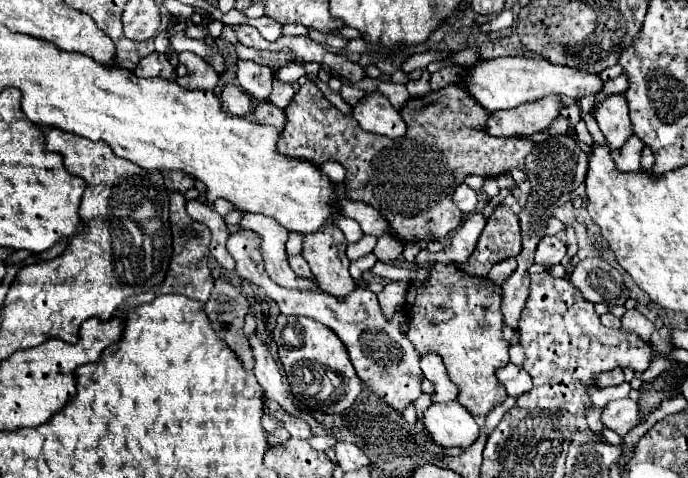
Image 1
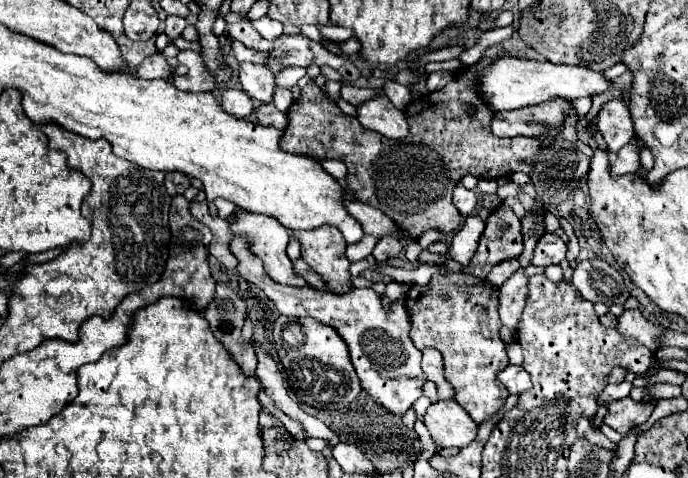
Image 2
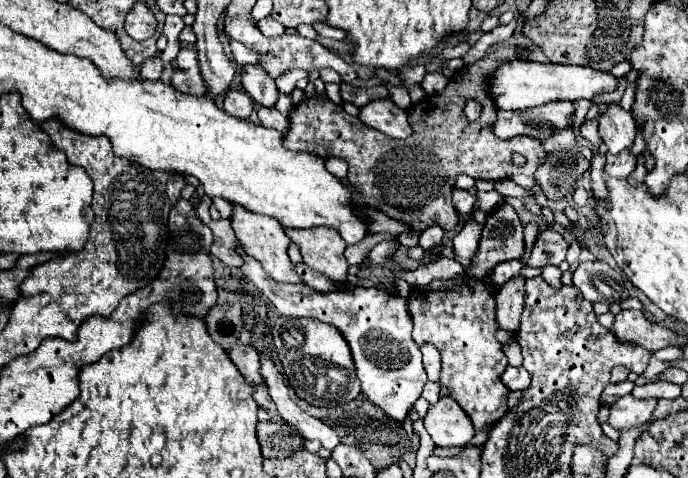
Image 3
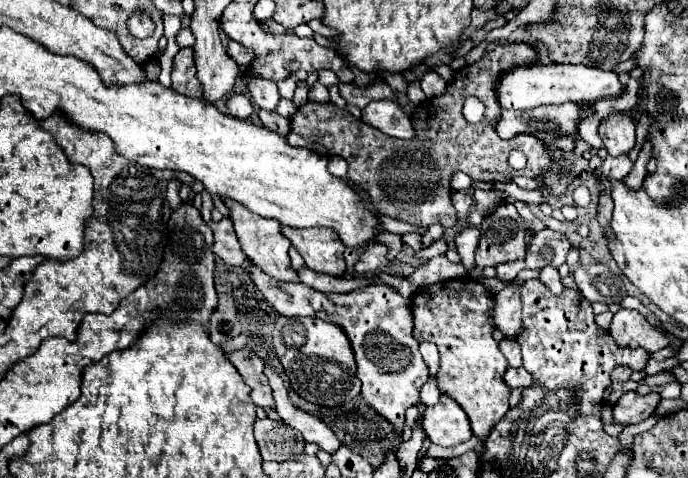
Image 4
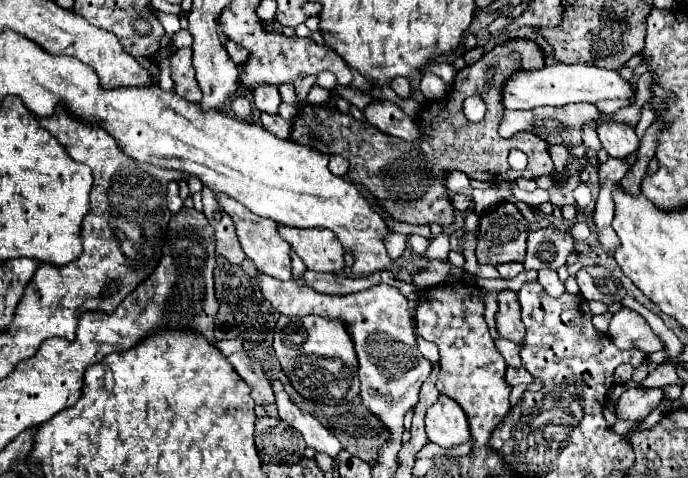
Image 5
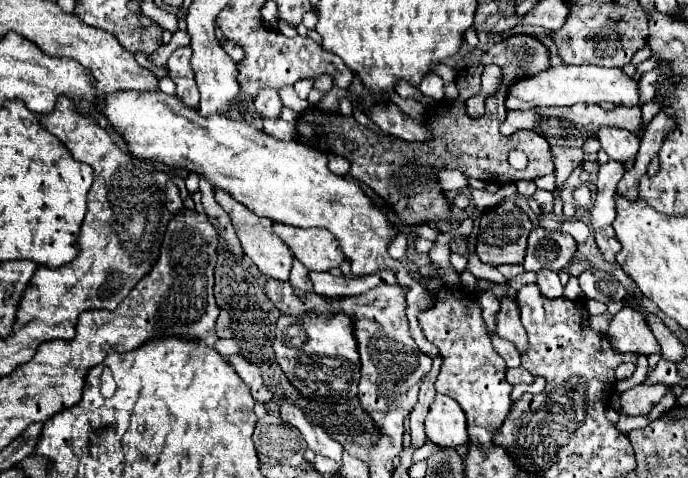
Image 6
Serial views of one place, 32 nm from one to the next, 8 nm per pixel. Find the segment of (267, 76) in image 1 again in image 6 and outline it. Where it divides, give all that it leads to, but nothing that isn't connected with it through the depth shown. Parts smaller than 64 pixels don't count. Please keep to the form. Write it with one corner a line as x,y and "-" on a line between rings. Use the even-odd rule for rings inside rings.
272,88
260,90
258,96
254,98
254,106
260,116
280,116
282,100
278,96
278,90
272,90

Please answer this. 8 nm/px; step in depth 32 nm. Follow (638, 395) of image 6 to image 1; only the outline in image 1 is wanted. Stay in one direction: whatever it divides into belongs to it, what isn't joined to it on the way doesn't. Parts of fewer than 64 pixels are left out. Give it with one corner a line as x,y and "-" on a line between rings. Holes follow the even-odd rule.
630,398
614,400
602,408
600,420
604,428
610,428
620,438
624,438
636,424
640,424
640,410
638,410
638,404
632,402

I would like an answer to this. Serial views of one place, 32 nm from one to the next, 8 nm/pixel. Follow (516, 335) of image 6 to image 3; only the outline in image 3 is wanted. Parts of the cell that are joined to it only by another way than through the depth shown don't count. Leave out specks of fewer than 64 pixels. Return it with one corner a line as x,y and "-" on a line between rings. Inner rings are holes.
514,276
496,294
496,316
500,328
516,332
520,326
520,316
524,308
524,276

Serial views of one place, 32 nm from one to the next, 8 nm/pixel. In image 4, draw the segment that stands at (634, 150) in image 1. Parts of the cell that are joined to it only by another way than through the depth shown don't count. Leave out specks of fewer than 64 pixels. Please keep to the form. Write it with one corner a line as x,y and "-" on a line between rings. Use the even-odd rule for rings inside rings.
620,154
620,156
606,156
604,164
602,164
602,172
608,178
616,178
622,180
630,174
630,170
634,168
634,162
630,160
628,154

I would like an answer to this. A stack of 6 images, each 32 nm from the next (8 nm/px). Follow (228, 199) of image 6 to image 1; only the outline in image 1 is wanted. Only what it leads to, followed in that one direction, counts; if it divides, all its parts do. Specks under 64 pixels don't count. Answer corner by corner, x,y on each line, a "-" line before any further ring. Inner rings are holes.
244,214
240,224
228,225
227,227
230,232
238,232
240,228
248,228
248,230
258,232
262,236
262,256
266,262
266,272
276,284
280,284
284,288
292,288
292,290
318,292
318,286
312,280
300,278
292,272
292,268
288,268
288,262
286,262
288,230
284,226
280,226
276,220
266,218
262,214

